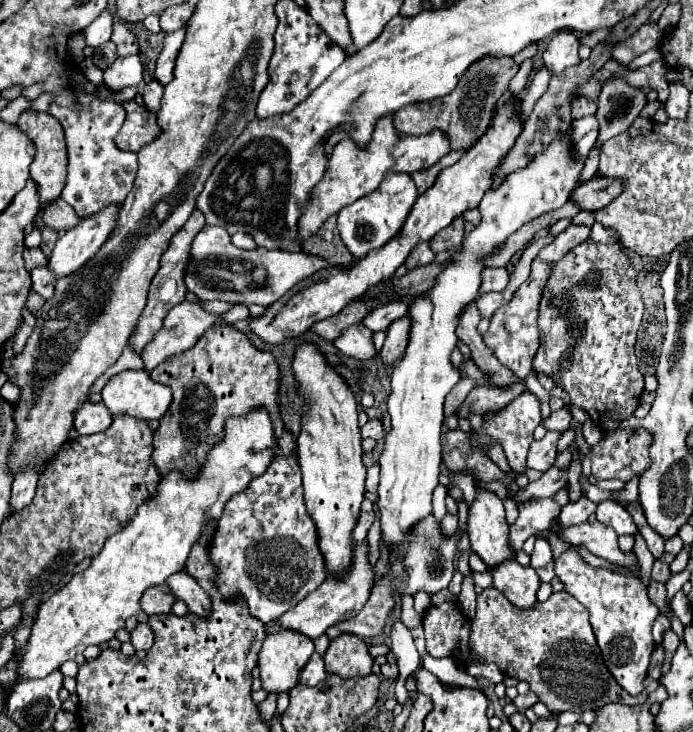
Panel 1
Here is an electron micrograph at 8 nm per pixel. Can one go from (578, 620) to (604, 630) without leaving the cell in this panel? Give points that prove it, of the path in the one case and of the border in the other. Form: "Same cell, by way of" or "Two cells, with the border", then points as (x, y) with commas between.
Two cells, with the border (564, 589), (589, 611), (589, 622), (597, 639), (597, 644), (601, 649), (603, 660), (611, 674), (615, 677), (615, 680), (618, 680), (619, 683)

